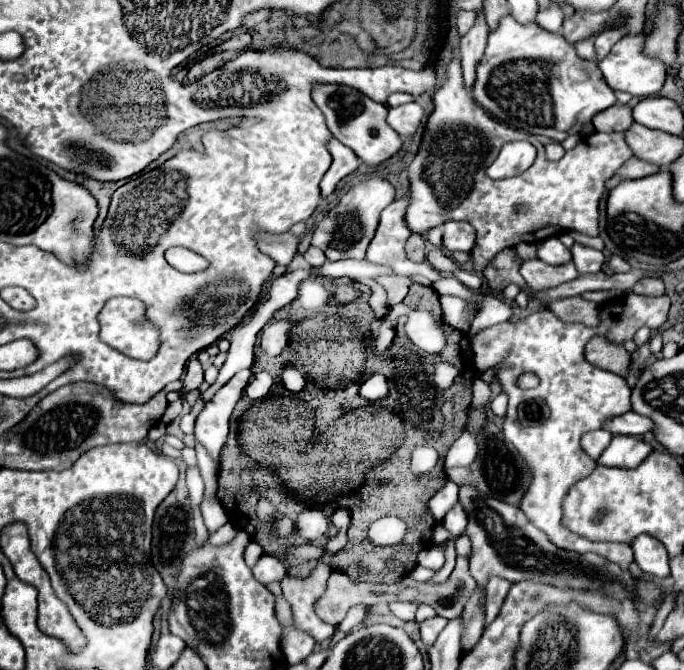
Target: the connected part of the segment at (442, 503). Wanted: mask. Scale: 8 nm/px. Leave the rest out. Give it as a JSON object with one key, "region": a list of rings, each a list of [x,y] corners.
{"region":[[[447,479],[445,485],[429,499],[427,507],[429,507],[429,511],[431,511],[431,515],[435,517],[437,523],[441,523],[443,517],[447,515],[447,511],[457,503],[457,489],[459,489],[457,483]]]}

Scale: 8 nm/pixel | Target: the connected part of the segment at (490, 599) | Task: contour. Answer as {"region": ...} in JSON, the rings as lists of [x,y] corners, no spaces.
{"region":[[[491,577],[491,579],[489,579],[489,583],[487,583],[487,587],[485,587],[485,589],[487,589],[487,603],[485,603],[485,609],[487,609],[487,619],[485,619],[485,623],[487,623],[487,625],[497,617],[503,601],[505,601],[505,595],[507,595],[509,587],[511,587],[511,585],[509,585],[507,579],[501,579],[501,577]]]}

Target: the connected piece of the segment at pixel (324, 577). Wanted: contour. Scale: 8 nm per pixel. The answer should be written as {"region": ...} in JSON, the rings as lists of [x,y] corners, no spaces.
{"region":[[[320,561],[305,579],[287,573],[281,581],[281,593],[293,611],[293,625],[301,631],[307,631],[317,643],[333,637],[335,631],[333,625],[323,623],[315,615],[315,603],[325,593],[330,574],[331,567]]]}

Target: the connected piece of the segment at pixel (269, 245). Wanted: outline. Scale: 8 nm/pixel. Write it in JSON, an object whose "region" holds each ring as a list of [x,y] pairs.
{"region":[[[293,233],[259,235],[259,249],[269,255],[277,265],[289,265],[297,253],[297,237]]]}

